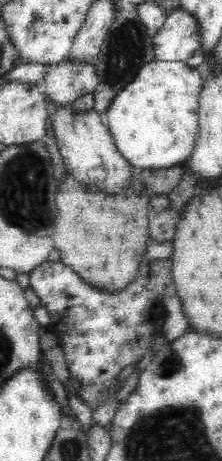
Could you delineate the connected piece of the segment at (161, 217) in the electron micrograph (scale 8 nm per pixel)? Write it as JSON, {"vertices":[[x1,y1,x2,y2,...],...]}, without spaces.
{"vertices":[[152,194,147,208,150,236,156,242,173,240,175,236,175,218,169,209,167,197]]}

